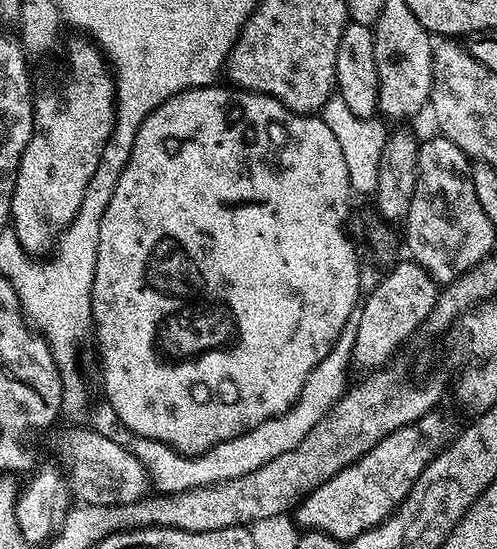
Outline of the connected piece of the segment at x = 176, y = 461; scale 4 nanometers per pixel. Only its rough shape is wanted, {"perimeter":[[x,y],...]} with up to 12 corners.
{"perimeter":[[359,320],[287,413],[186,456],[134,437],[162,495],[215,486],[291,452],[345,393]]}

